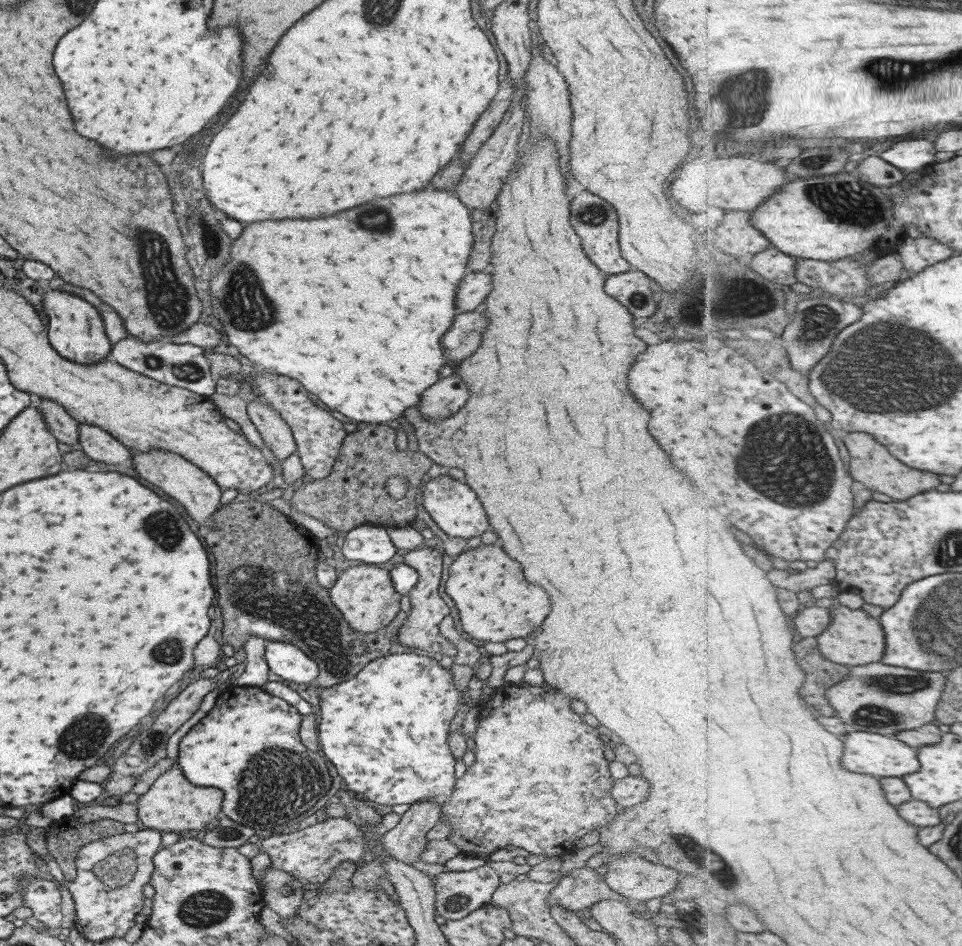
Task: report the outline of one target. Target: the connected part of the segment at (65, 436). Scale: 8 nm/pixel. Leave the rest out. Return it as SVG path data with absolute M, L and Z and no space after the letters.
M39 399L36 407L46 424L47 430L53 435L56 442L74 445L78 442L78 422L73 420L65 409L56 402L47 399Z

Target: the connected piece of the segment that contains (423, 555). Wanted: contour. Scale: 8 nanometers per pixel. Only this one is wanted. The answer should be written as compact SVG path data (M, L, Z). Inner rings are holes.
M419 546L411 549L403 556L403 564L410 566L416 570L418 574L415 586L408 592L410 602L409 615L405 617L402 625L396 630L398 643L405 647L405 650L411 651L412 648L419 648L420 651L439 652L441 656L451 651L450 645L447 644L438 632L438 624L444 616L449 614L449 608L439 596L437 588L439 588L439 580L441 580L441 555L435 549Z

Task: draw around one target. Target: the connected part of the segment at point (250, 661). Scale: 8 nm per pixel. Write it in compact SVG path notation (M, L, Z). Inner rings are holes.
M251 636L242 644L245 653L245 668L236 677L232 684L241 687L260 687L267 682L267 663L264 659L264 644L266 640L261 637Z

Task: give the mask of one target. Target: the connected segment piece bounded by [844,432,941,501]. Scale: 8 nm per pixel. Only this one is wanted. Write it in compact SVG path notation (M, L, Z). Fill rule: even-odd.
M859 432L859 434L847 434L844 448L847 448L849 473L862 484L867 484L867 488L875 492L884 493L899 501L917 496L922 492L931 491L941 484L940 474L933 472L921 472L918 468L911 468L897 460L891 452L887 452L881 442L877 442L873 436ZM855 470L855 472L853 472ZM879 488L879 490L877 490Z

